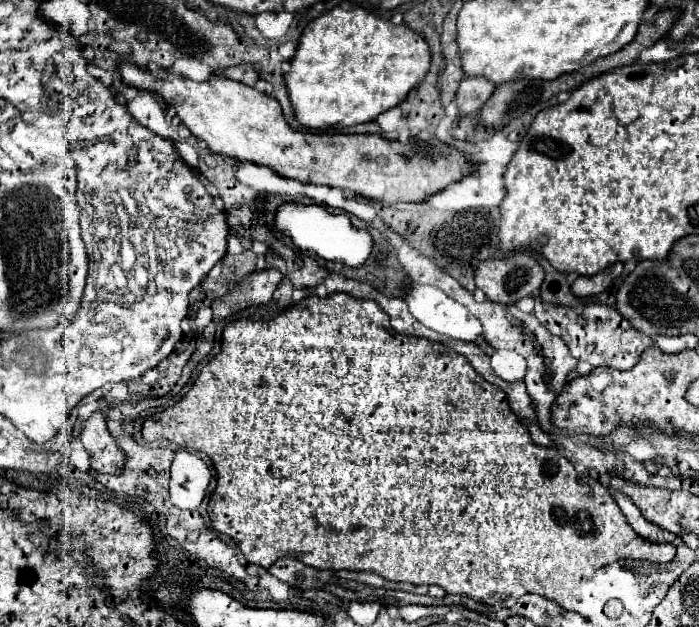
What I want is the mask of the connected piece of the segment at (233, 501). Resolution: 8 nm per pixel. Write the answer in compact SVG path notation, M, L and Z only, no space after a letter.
M332 293L330 297L318 297L318 295L310 295L310 297L304 297L300 303L288 307L286 311L282 311L280 315L272 317L272 319L250 319L250 317L242 317L242 319L236 319L236 321L230 321L222 333L222 343L220 343L220 353L216 353L210 363L206 363L198 375L198 379L194 381L192 389L178 401L174 403L172 407L168 407L166 411L162 413L154 413L152 417L148 417L142 425L142 437L144 441L158 441L158 439L168 439L168 441L174 441L178 443L180 447L188 449L188 451L200 451L204 455L210 457L210 461L214 463L214 469L218 471L218 487L216 491L212 493L210 497L210 503L208 503L208 515L210 515L210 521L212 521L212 527L220 533L226 533L230 535L240 551L244 553L244 557L250 561L250 563L256 563L256 565L262 565L262 567L270 567L276 559L280 557L298 557L302 563L310 565L310 567L316 567L316 569L350 569L350 571L372 571L372 573L378 573L390 581L408 581L408 583L414 583L414 585L440 585L446 593L462 593L462 595L468 595L476 601L484 601L488 605L496 605L496 609L502 609L502 607L510 607L516 603L516 599L522 595L522 593L536 593L536 595L542 595L546 599L552 599L556 601L558 605L562 605L566 611L574 611L576 607L576 601L580 595L574 595L578 593L576 591L576 583L580 581L580 577L586 577L592 569L600 569L604 565L610 565L618 559L646 559L646 561L652 561L652 563L668 563L672 561L674 553L676 553L676 547L672 543L650 543L646 541L644 537L636 535L634 529L628 525L626 517L622 515L618 503L614 501L612 497L612 491L602 485L598 479L590 477L590 475L582 475L582 473L576 473L574 465L568 461L566 465L566 457L562 457L558 453L556 447L542 447L542 445L536 445L532 439L530 439L530 433L528 429L518 423L516 415L512 413L510 405L508 405L508 397L506 393L500 389L500 387L494 387L490 385L488 381L484 381L476 371L474 367L462 357L458 355L456 351L450 351L448 347L444 347L442 343L434 343L430 339L420 339L420 337L412 337L412 335L398 335L392 331L390 327L390 317L382 311L382 307L370 299L356 299L348 293Z

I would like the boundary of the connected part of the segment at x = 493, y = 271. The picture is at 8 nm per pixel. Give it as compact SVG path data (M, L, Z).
M514 251L514 253L510 253L508 257L502 257L502 259L482 261L478 265L478 271L476 271L474 277L476 277L476 287L480 287L490 301L516 303L516 301L520 301L522 297L528 297L528 295L538 297L540 285L544 281L544 269L538 265L538 261L532 257L530 251Z

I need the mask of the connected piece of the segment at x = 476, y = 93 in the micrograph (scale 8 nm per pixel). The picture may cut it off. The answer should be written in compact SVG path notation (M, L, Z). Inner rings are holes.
M462 79L456 95L458 111L460 113L478 113L480 107L490 99L494 93L494 85L488 79Z

